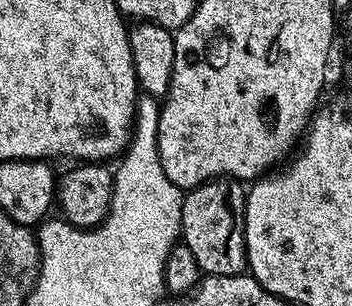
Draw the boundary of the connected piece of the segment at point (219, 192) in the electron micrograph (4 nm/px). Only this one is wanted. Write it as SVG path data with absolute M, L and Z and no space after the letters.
M224 177L211 178L184 195L180 241L191 248L191 256L195 256L195 264L199 264L202 275L235 276L246 273L246 193L246 187L238 179Z

